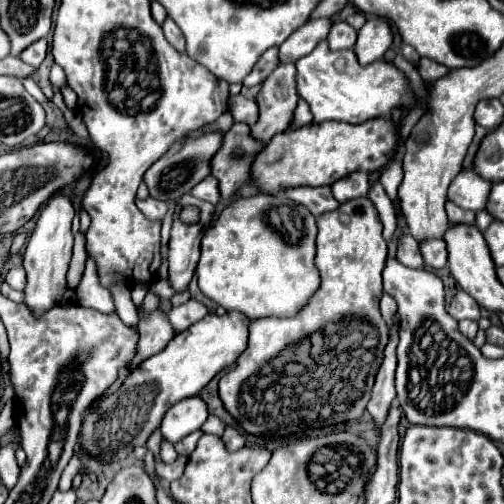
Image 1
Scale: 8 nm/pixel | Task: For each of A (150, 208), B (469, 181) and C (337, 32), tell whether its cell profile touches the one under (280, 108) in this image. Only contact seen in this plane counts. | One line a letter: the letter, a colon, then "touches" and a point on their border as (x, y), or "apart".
A: apart
B: apart
C: apart

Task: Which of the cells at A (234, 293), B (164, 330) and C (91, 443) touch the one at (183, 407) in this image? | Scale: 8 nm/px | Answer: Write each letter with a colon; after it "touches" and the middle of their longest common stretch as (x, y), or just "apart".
A: apart
B: apart
C: touches (174, 404)

